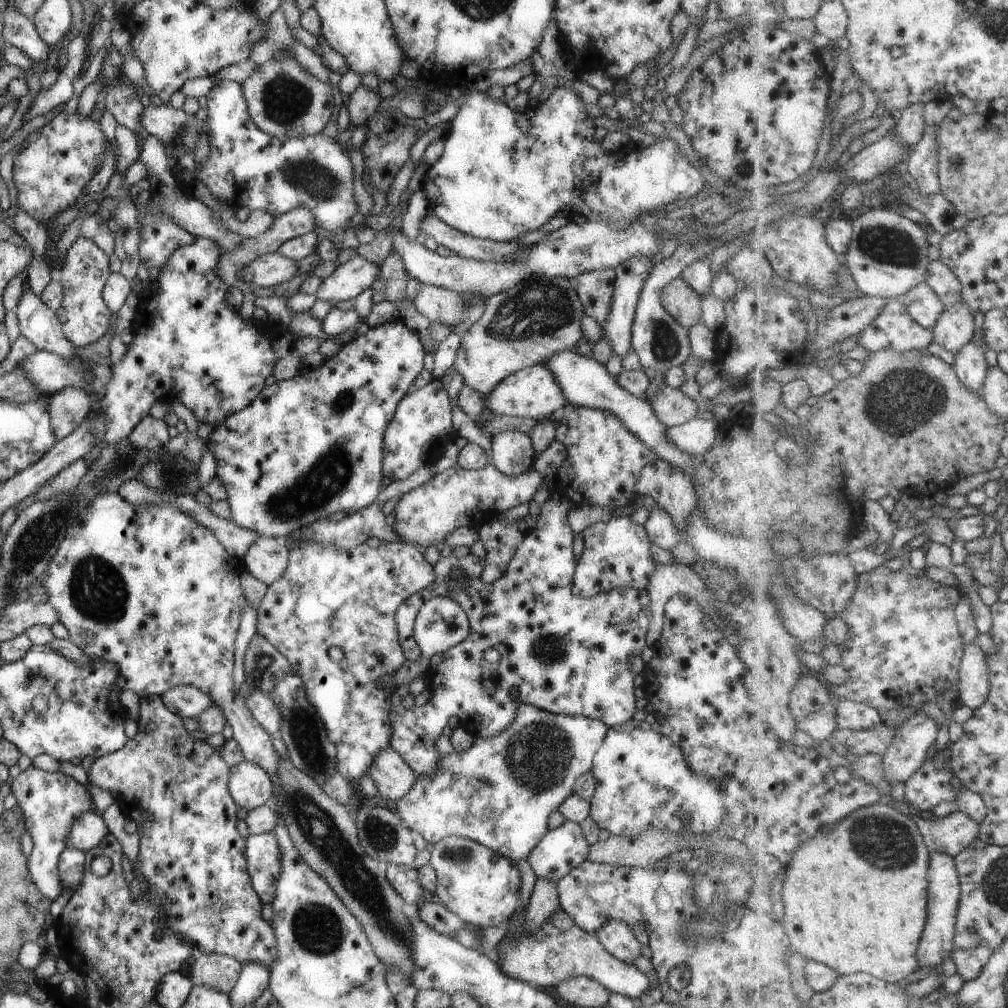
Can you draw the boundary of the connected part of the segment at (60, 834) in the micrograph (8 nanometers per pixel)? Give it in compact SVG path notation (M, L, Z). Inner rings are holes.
M31 765L19 771L10 785L16 805L24 816L24 828L29 831L33 841L31 852L27 856L29 879L38 892L51 902L63 888L58 878L57 863L61 851L66 846L69 827L73 819L81 813L91 811L92 799L86 787L87 785L80 784L71 775L64 775L59 771L43 771Z

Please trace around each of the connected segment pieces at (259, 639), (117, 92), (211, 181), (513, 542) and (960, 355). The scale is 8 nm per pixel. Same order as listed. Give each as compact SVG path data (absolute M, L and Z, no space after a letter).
M259 634L251 637L244 657L244 683L251 691L268 694L291 668L288 660Z
M110 84L104 96L104 108L113 115L117 125L123 125L138 135L140 141L148 132L140 123L143 105L135 97L133 84Z
M221 80L213 85L205 95L207 106L208 131L205 133L209 144L209 158L203 164L195 164L197 182L201 182L214 200L227 202L233 210L245 206L249 211L263 209L273 218L295 207L307 207L313 213L314 225L321 226L327 232L344 230L350 232L350 218L357 213L353 200L351 183L352 167L344 144L333 142L320 133L293 138L275 138L259 130L249 113L242 95L242 83Z
M500 514L493 516L477 526L478 540L486 550L484 569L480 580L490 583L501 576L505 565L513 556L517 545L522 541L524 533L517 529L515 523L507 524L500 520Z
M971 339L955 354L953 366L961 382L981 396L983 383L985 382L987 371L990 369L987 358L985 358L985 351Z

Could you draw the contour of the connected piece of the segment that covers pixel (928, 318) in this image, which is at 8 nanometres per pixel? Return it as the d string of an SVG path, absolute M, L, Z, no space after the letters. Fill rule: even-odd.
M926 282L913 287L897 300L908 308L913 320L932 331L938 316L941 316L944 309L943 301Z

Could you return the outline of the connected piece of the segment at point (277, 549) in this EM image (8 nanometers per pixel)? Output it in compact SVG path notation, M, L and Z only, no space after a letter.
M259 536L246 550L240 563L253 578L270 585L285 572L288 554L289 550L278 540Z

